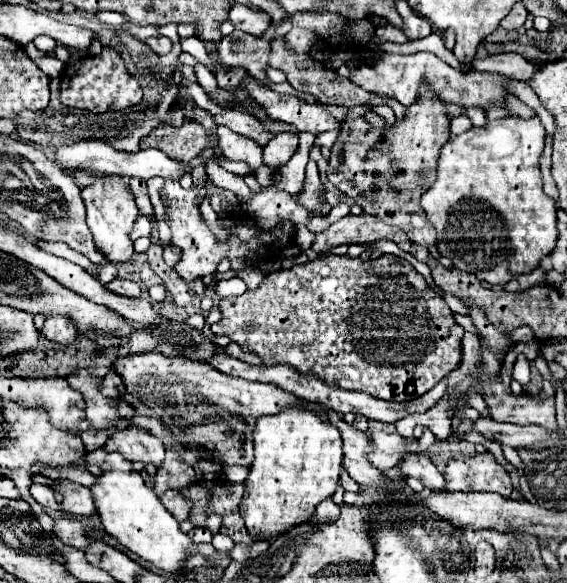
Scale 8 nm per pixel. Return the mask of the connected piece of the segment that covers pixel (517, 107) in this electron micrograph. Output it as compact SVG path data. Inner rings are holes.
M509 94L506 98L506 110L512 114L524 119L529 119L535 115L533 109L521 102L516 96Z

